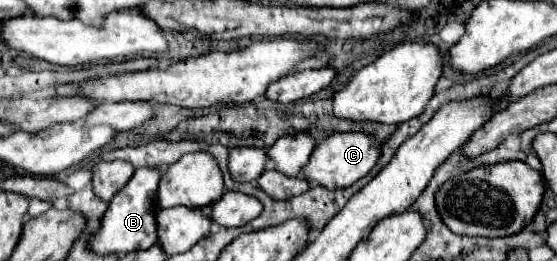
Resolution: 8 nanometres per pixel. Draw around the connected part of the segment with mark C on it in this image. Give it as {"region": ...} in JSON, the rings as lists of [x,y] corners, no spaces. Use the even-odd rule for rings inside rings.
{"region":[[[349,131],[349,133],[333,133],[321,143],[317,143],[317,149],[313,151],[307,167],[303,169],[305,179],[309,183],[317,181],[327,189],[335,187],[349,187],[357,179],[365,177],[381,157],[381,141],[375,139],[375,135],[363,133],[363,131]]]}

